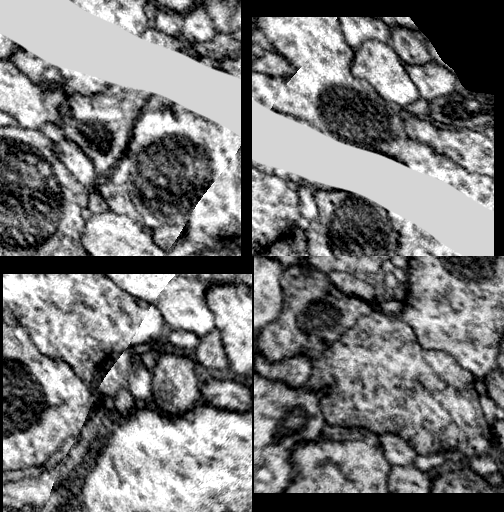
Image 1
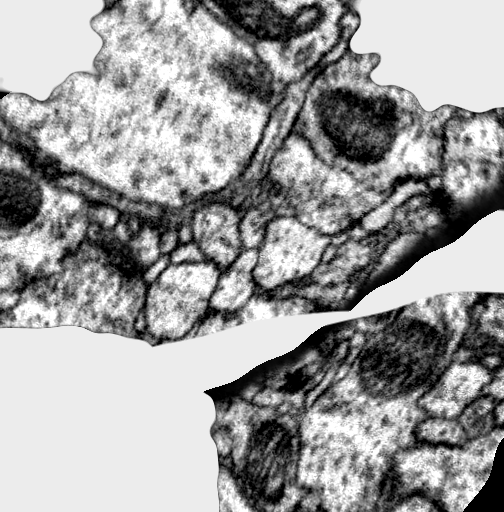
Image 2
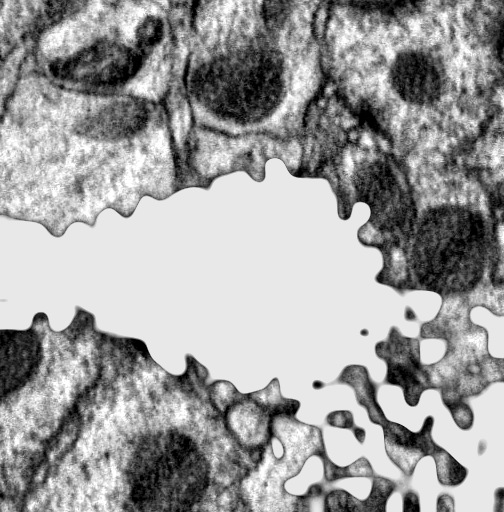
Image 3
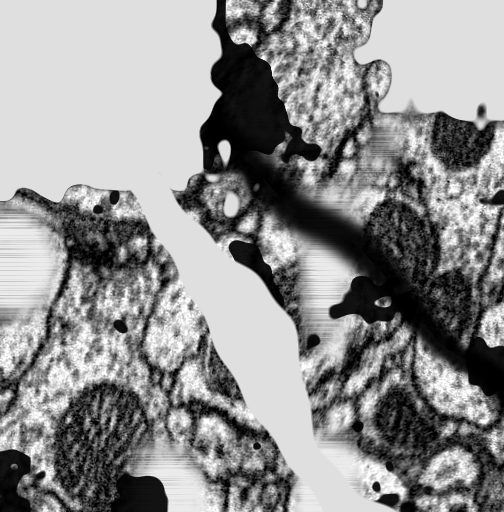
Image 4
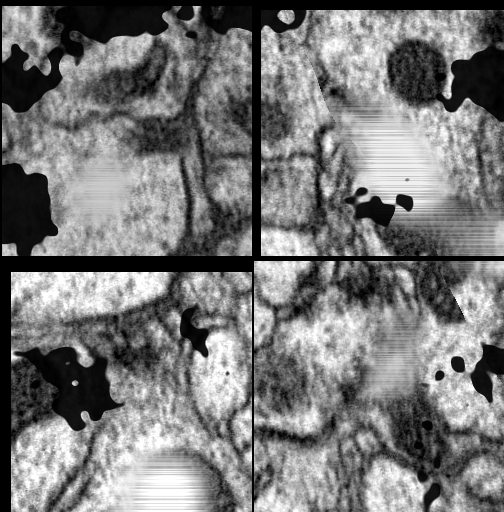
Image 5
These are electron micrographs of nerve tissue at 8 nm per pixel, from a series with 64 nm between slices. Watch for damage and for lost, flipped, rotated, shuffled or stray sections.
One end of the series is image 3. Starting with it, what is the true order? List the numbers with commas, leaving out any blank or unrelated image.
3, 2, 5, 4, 1

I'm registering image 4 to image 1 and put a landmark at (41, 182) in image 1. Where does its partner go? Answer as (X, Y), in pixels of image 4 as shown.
(134, 439)

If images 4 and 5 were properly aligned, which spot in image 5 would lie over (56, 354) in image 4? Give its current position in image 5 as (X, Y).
(110, 437)

